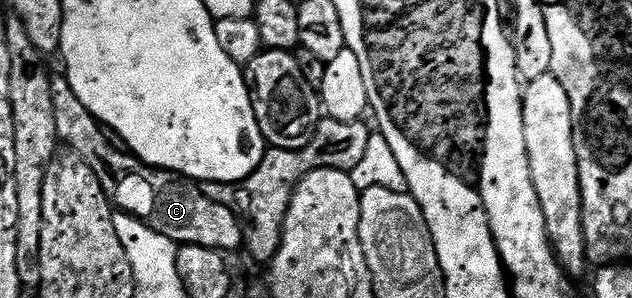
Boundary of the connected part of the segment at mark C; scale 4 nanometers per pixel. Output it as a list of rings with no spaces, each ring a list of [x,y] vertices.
[[[56,79],[51,89],[60,141],[94,170],[118,211],[135,216],[157,234],[165,234],[165,238],[180,246],[192,244],[218,248],[224,254],[232,254],[231,252],[244,247],[243,225],[235,209],[221,202],[213,202],[196,181],[188,180],[178,172],[150,168],[126,151],[116,151],[99,121],[93,114],[89,114],[89,110],[85,110],[85,106],[81,106],[81,98],[73,94],[67,79]]]

